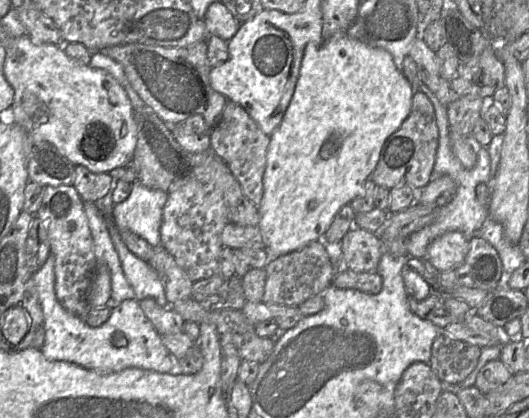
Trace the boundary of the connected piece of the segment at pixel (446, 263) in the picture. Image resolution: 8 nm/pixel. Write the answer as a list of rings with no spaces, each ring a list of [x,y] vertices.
[[[447,232],[430,243],[427,259],[439,272],[455,270],[464,262],[469,247],[469,237],[462,232]]]

